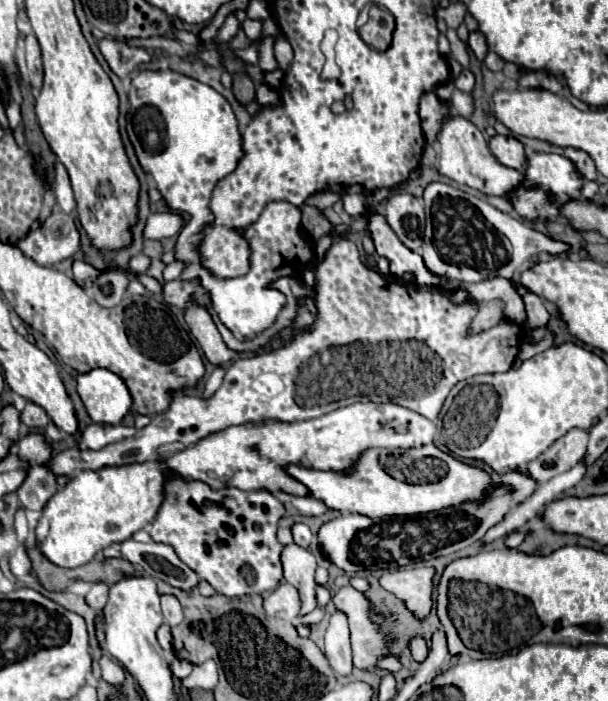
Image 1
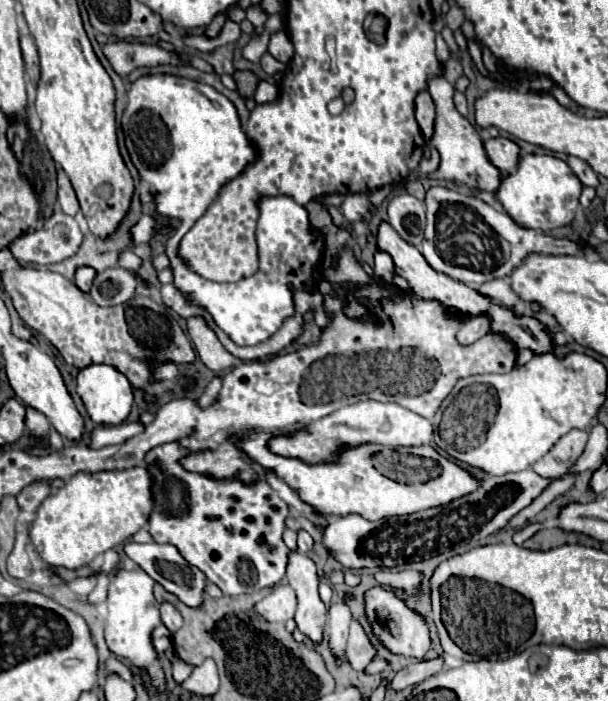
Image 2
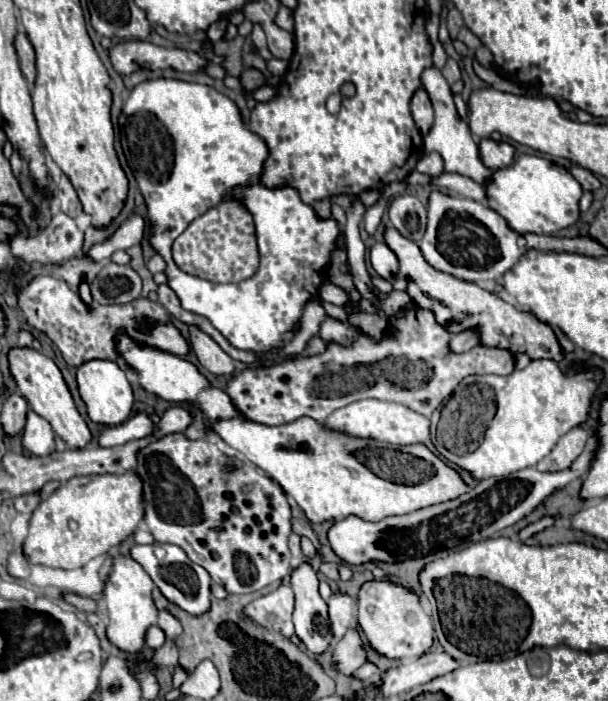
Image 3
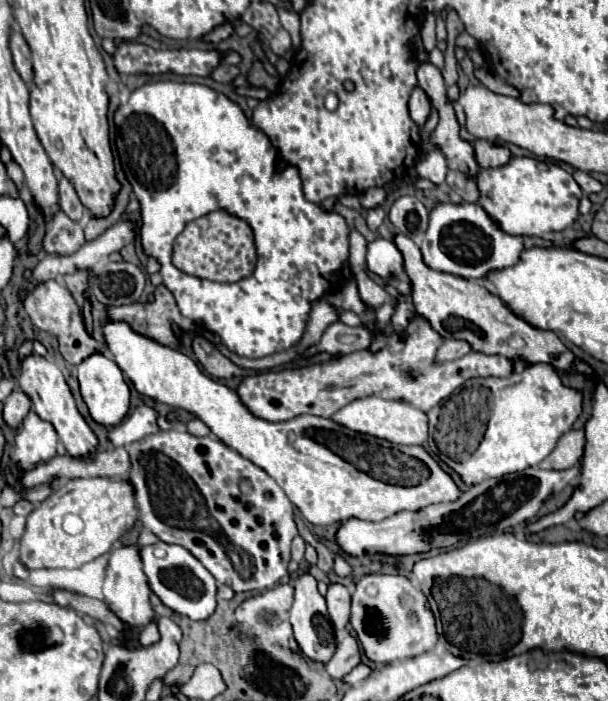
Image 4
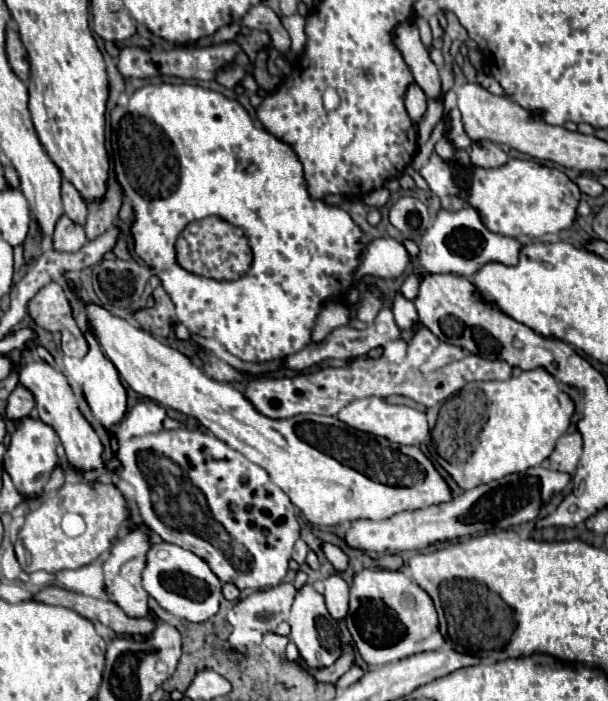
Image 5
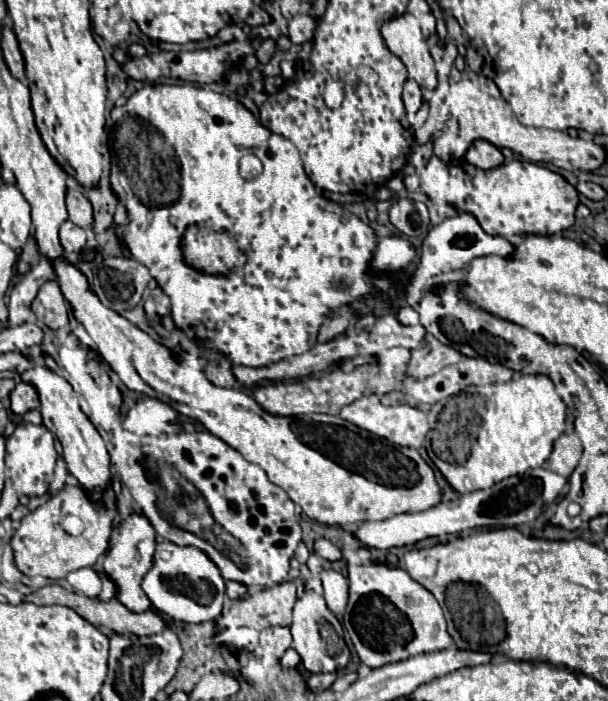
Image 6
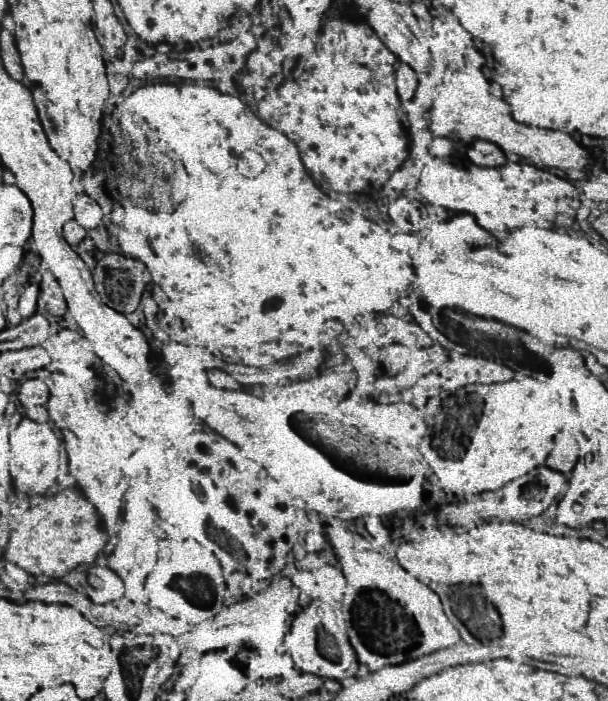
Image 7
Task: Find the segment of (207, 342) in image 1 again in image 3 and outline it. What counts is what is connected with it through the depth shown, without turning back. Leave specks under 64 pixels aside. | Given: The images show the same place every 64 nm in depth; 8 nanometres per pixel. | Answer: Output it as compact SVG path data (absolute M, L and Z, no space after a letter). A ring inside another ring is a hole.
M190 326L190 344L192 350L196 352L200 364L210 370L212 374L224 374L224 376L232 376L238 370L244 370L246 364L236 362L234 358L230 358L206 332L202 332L198 326Z

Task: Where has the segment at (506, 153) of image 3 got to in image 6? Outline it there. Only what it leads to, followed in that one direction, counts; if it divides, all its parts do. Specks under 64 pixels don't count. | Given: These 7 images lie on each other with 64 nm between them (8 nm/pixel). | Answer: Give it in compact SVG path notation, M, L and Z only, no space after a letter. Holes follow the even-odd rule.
M476 140L468 152L466 152L466 160L476 166L476 168L482 168L482 170L490 170L490 168L498 168L500 164L504 164L504 156L502 152L488 144L486 140Z

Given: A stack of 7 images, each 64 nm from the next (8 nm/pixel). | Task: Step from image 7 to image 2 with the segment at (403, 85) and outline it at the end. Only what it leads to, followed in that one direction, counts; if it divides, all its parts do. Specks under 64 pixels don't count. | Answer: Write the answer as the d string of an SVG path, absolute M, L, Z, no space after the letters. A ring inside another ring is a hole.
M428 90L420 92L416 98L416 120L420 124L420 130L426 140L432 138L434 132L434 118L436 118L436 106Z

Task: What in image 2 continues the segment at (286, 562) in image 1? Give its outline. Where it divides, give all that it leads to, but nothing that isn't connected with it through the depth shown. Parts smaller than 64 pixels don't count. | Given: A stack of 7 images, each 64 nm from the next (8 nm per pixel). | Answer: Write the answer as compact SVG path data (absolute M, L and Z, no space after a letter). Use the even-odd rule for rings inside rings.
M290 550L286 578L298 596L296 624L312 642L318 644L326 626L326 606L318 596L318 574L314 560L298 550Z

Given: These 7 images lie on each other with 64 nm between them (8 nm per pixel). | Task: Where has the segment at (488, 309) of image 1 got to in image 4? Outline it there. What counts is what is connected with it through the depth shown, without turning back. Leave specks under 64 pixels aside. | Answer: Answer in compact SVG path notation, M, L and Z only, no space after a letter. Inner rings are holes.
M446 340L442 344L442 348L438 350L438 360L440 362L456 360L456 358L462 358L464 354L468 354L470 350L472 350L472 346L466 340Z

